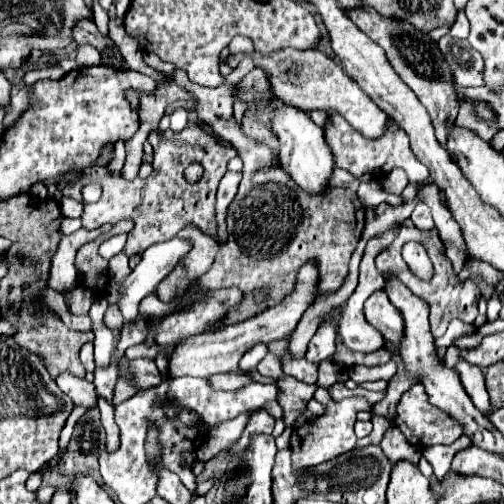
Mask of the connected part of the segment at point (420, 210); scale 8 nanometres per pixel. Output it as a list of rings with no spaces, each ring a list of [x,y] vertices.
[[[420,202],[415,206],[410,218],[418,229],[428,231],[434,228],[431,210],[423,202]]]

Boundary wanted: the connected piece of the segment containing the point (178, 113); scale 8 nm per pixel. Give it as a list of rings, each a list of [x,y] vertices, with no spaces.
[[[176,108],[170,116],[170,128],[174,132],[180,132],[186,126],[186,122],[188,122],[188,110],[186,108]]]

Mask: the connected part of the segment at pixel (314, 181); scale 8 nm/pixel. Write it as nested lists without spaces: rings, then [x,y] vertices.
[[[278,106],[270,112],[272,132],[278,136],[280,142],[280,164],[292,176],[296,184],[300,184],[308,194],[324,192],[328,184],[328,176],[332,174],[334,160],[332,152],[324,140],[322,128],[316,126],[308,112],[298,110],[296,106]]]

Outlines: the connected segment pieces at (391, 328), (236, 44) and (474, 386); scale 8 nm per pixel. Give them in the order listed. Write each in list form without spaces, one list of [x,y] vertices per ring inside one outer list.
[[[384,290],[374,292],[366,300],[364,314],[366,314],[366,320],[384,336],[386,342],[392,342],[392,344],[400,342],[400,338],[404,334],[402,314],[398,310],[394,310],[394,306],[392,306],[392,302],[388,302]]]
[[[236,36],[232,42],[230,42],[230,52],[232,54],[238,54],[238,52],[252,52],[254,48],[252,48],[252,40],[250,38],[246,38],[246,36]]]
[[[458,362],[456,364],[456,370],[458,370],[460,380],[462,380],[462,386],[466,388],[468,396],[474,402],[474,406],[482,414],[488,414],[490,412],[490,396],[488,396],[486,386],[484,386],[482,368],[480,366],[474,366],[474,364],[468,364],[468,362]]]

